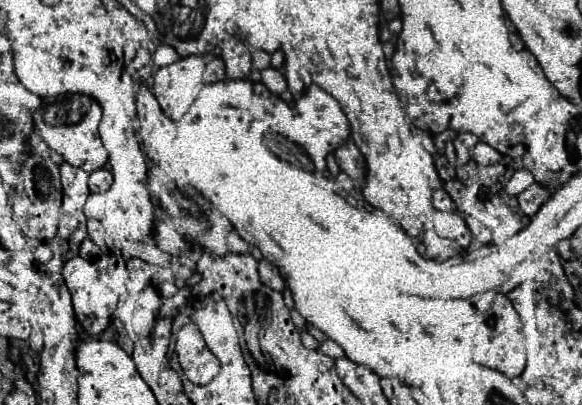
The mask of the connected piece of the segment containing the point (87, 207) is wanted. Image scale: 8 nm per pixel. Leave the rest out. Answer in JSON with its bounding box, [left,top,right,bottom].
[83,194,101,218]

